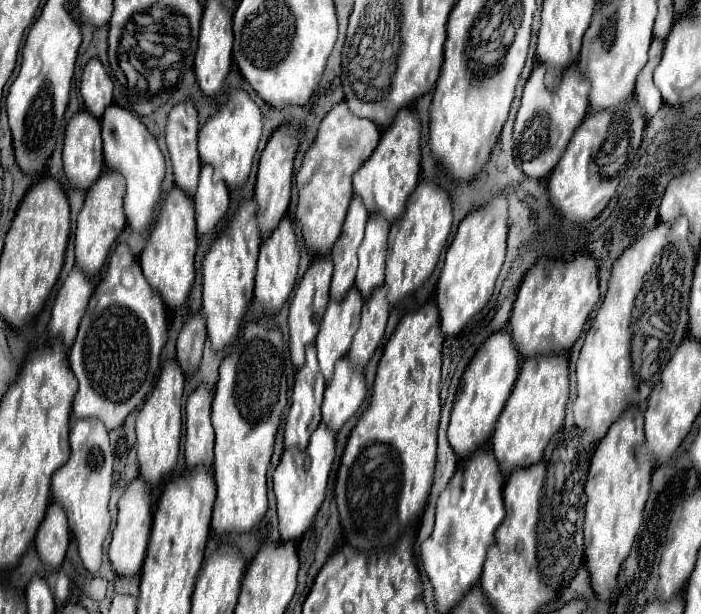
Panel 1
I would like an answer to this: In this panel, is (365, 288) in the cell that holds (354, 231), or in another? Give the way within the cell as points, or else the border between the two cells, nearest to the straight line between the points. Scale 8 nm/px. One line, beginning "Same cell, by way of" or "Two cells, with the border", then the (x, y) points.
Two cells, with the border (354, 286), (358, 268), (358, 249), (362, 244), (365, 233)

